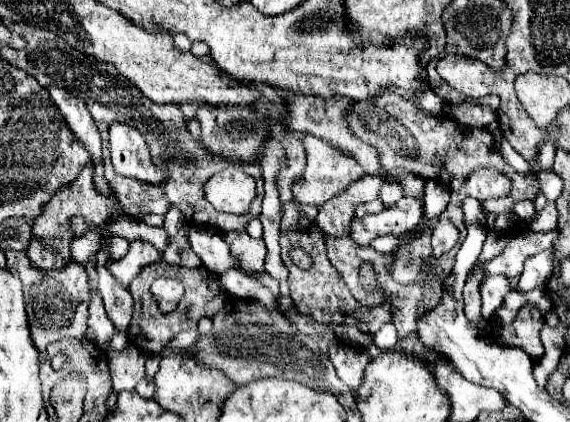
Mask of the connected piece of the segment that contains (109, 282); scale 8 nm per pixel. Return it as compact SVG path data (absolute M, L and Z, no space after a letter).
M101 247L95 259L97 259L97 275L99 275L99 295L103 299L105 311L117 331L127 331L133 313L133 297L127 287L115 283L115 277L111 277L107 269L107 263L111 261L109 249Z

